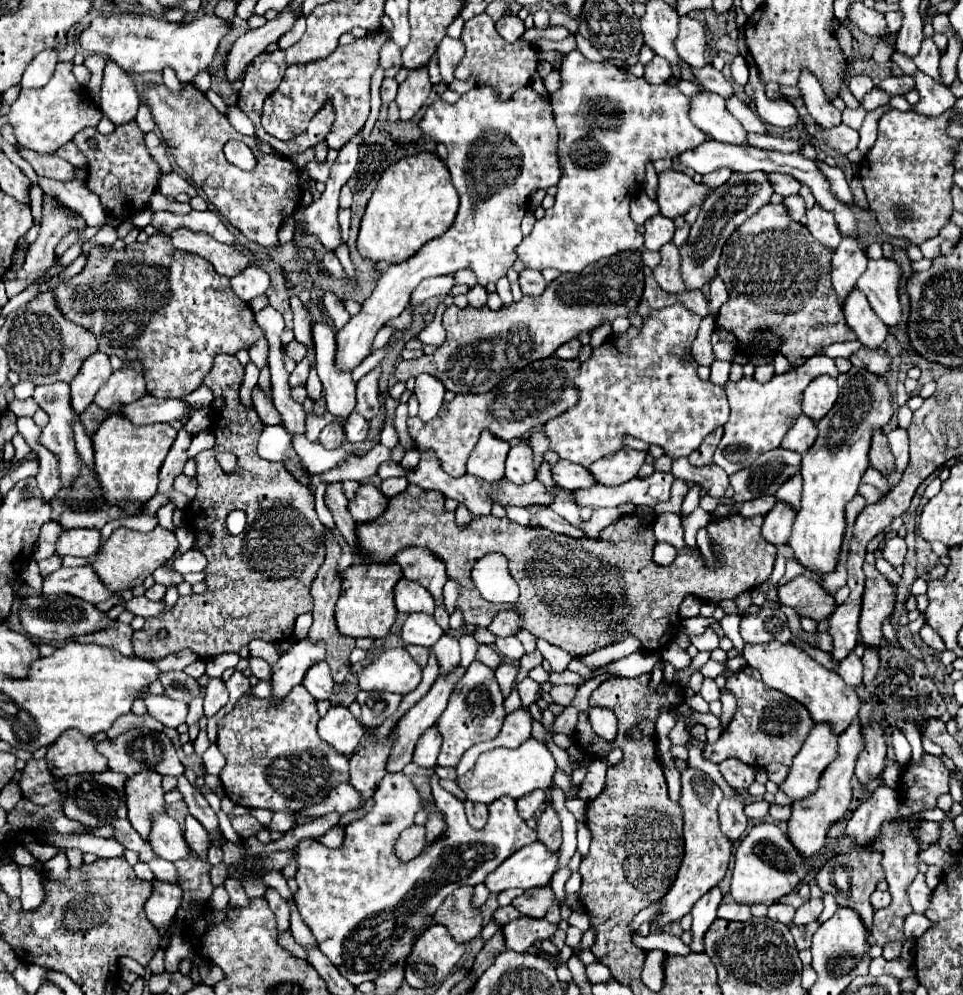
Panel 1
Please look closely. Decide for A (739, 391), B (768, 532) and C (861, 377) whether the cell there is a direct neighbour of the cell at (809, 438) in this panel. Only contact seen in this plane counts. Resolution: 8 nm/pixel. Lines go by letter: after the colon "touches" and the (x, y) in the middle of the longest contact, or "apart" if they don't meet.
A: touches (789, 430)
B: apart
C: touches (816, 438)

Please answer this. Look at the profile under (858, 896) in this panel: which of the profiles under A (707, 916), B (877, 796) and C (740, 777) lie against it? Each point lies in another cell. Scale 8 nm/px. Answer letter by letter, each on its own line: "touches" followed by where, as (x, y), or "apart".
A: apart
B: touches (864, 845)
C: apart

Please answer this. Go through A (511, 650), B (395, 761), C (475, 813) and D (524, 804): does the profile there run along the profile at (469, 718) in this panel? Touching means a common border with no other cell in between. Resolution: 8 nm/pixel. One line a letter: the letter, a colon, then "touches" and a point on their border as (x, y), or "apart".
A: apart
B: touches (449, 696)
C: apart
D: apart

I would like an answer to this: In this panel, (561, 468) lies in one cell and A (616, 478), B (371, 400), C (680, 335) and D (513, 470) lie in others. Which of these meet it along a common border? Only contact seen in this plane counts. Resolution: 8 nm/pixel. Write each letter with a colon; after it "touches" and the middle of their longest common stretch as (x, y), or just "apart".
A: touches (591, 475)
B: apart
C: touches (575, 463)
D: apart

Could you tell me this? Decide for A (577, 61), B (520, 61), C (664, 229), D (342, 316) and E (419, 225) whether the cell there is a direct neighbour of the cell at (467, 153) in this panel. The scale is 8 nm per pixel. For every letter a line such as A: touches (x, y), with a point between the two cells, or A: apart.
A: touches (557, 139)
B: touches (499, 95)
C: apart
D: touches (344, 325)
E: touches (446, 229)

